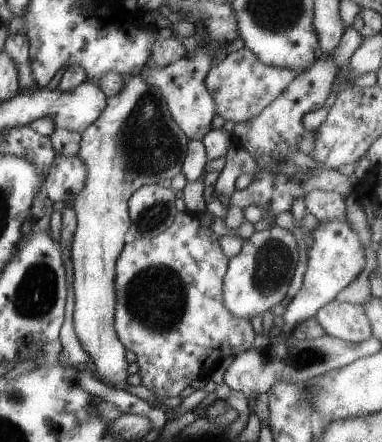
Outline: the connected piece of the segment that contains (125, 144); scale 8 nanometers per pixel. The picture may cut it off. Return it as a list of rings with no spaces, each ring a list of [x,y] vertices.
[[[128,74],[122,76],[121,88],[118,93],[115,93],[112,97],[107,98],[104,109],[102,113],[81,132],[81,140],[79,143],[79,148],[76,155],[79,157],[79,160],[83,161],[85,165],[87,174],[85,175],[85,184],[83,188],[78,192],[78,195],[73,199],[70,203],[72,206],[75,216],[76,216],[76,227],[74,234],[72,236],[72,242],[70,246],[71,253],[71,263],[73,267],[73,293],[74,293],[74,304],[73,304],[73,329],[75,331],[75,335],[81,345],[83,351],[88,355],[89,361],[94,364],[96,368],[96,373],[98,376],[102,378],[105,382],[109,384],[116,385],[116,389],[124,390],[124,385],[126,383],[126,377],[128,374],[126,373],[126,359],[124,359],[124,346],[118,341],[118,336],[116,335],[114,326],[113,326],[113,311],[115,306],[115,293],[114,293],[114,266],[116,258],[118,254],[121,252],[124,243],[127,240],[127,229],[130,225],[129,213],[127,210],[127,201],[129,197],[144,184],[163,184],[165,179],[171,179],[178,172],[181,171],[181,167],[186,155],[186,148],[189,139],[182,133],[182,130],[176,125],[176,122],[172,119],[170,112],[167,108],[167,103],[163,100],[163,95],[159,92],[158,88],[151,87],[150,84],[147,84],[142,77],[142,74]]]

